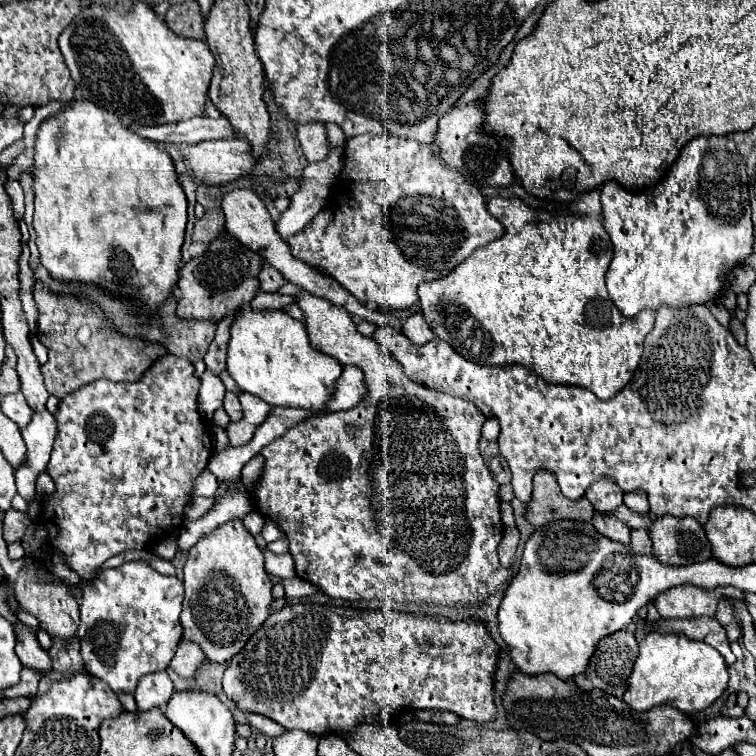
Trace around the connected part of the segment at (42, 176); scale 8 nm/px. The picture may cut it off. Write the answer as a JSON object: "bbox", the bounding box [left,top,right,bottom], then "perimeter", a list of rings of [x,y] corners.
{"bbox":[34,100,186,320],"perimeter":[[[84,100],[84,102],[72,102],[70,108],[60,112],[58,116],[48,118],[42,122],[38,130],[38,140],[34,146],[34,232],[36,232],[36,246],[40,252],[40,264],[50,272],[54,280],[62,282],[82,282],[82,284],[98,284],[106,294],[122,300],[130,300],[136,306],[138,316],[146,320],[160,318],[160,308],[170,298],[176,282],[178,282],[178,270],[182,264],[182,244],[184,244],[184,228],[186,228],[186,196],[178,184],[178,176],[174,172],[172,158],[158,150],[158,146],[146,138],[140,138],[132,130],[120,124],[118,116],[112,112],[106,112],[98,108],[96,104]]]}

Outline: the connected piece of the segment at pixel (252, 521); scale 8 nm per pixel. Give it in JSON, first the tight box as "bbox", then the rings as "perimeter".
{"bbox":[242,512,264,536],"perimeter":[[[250,512],[250,514],[242,520],[242,524],[244,524],[244,528],[246,528],[252,536],[258,536],[260,530],[262,530],[262,526],[264,526],[264,516],[260,516],[258,512]]]}

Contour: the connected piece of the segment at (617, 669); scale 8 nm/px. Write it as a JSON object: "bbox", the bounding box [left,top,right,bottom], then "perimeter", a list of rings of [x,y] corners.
{"bbox":[574,630,638,696],"perimeter":[[[620,630],[620,632],[614,632],[606,638],[602,638],[596,646],[596,652],[594,656],[590,658],[590,664],[586,668],[586,672],[582,676],[576,676],[574,682],[584,688],[584,692],[592,692],[592,690],[602,690],[602,692],[608,692],[612,696],[624,696],[626,688],[628,688],[628,678],[632,674],[632,668],[634,668],[634,660],[638,656],[638,642],[636,642],[636,636],[632,630]]]}

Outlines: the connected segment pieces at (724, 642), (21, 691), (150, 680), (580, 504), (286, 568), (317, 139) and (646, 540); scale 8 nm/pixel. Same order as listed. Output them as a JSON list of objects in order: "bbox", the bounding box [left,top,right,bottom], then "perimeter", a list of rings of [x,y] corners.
[{"bbox":[636,618,736,666],"perimeter":[[[660,618],[658,622],[648,622],[648,620],[636,620],[636,634],[650,634],[650,632],[660,632],[660,634],[684,634],[690,640],[700,640],[710,644],[712,648],[716,648],[728,666],[732,666],[736,662],[736,657],[730,650],[728,638],[724,628],[720,626],[720,622],[716,618],[684,618],[684,620],[664,620]]]},{"bbox":[2,668,40,700],"perimeter":[[[24,668],[24,670],[22,670],[22,680],[20,680],[20,684],[8,688],[6,692],[2,692],[2,696],[8,698],[8,700],[20,698],[20,696],[24,696],[24,698],[34,698],[34,696],[36,696],[36,690],[38,690],[38,682],[40,682],[40,678],[36,678],[36,674],[34,674],[32,670]]]},{"bbox":[134,670,174,710],"perimeter":[[[162,670],[162,672],[142,676],[140,684],[136,686],[134,698],[136,698],[136,704],[140,710],[164,708],[172,696],[172,692],[174,692],[174,686],[172,686],[166,670]]]},{"bbox":[526,470,594,526],"perimeter":[[[538,470],[534,476],[534,494],[528,502],[526,520],[536,526],[548,526],[548,522],[556,520],[586,520],[590,522],[594,516],[594,508],[586,498],[568,500],[562,496],[560,486],[556,484],[556,476],[552,472]]]},{"bbox":[264,550,296,578],"perimeter":[[[264,550],[264,558],[266,558],[266,572],[274,574],[278,578],[292,578],[296,576],[294,572],[294,560],[290,556],[278,556],[270,550]]]},{"bbox":[298,124,328,162],"perimeter":[[[306,124],[298,128],[298,140],[308,162],[320,162],[328,158],[328,142],[324,124]]]},{"bbox":[630,530,652,556],"perimeter":[[[632,530],[632,538],[630,538],[630,548],[634,554],[638,556],[648,556],[652,552],[652,542],[646,530]]]}]

